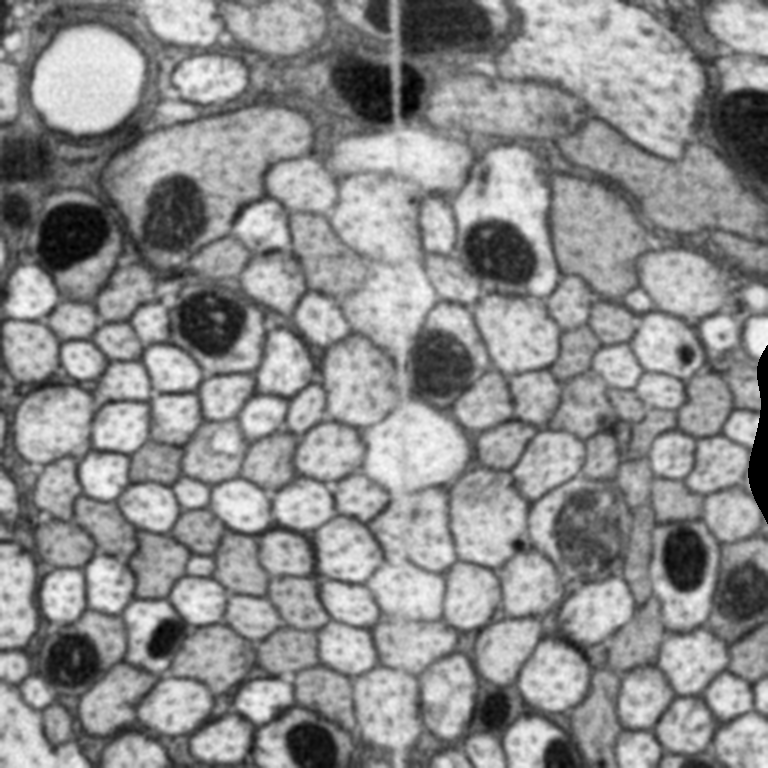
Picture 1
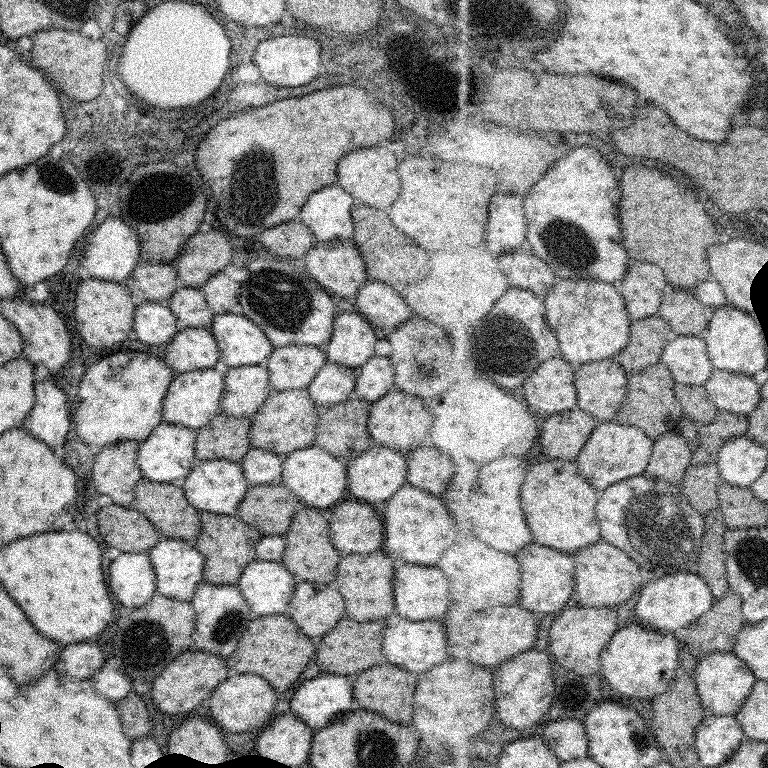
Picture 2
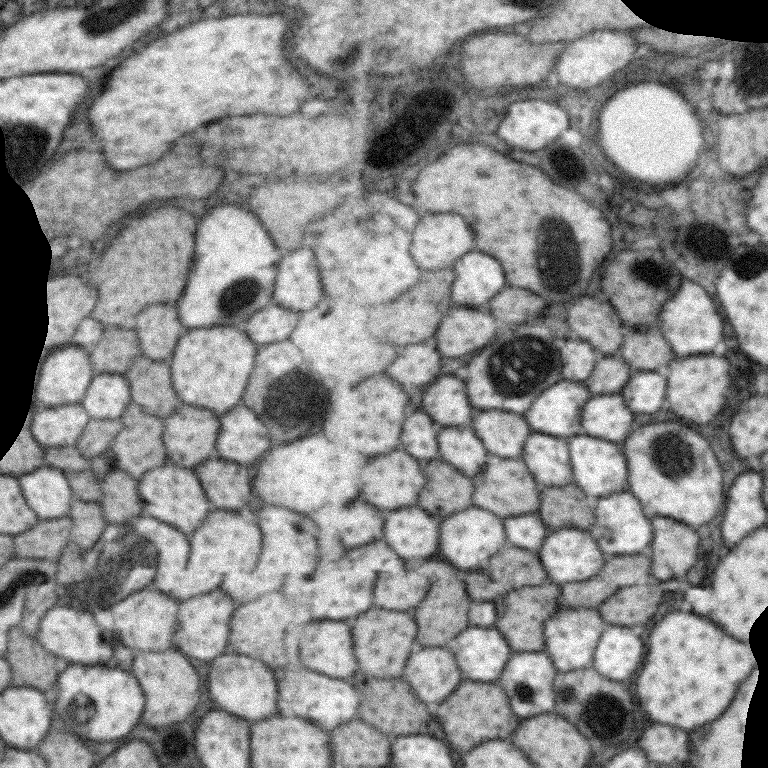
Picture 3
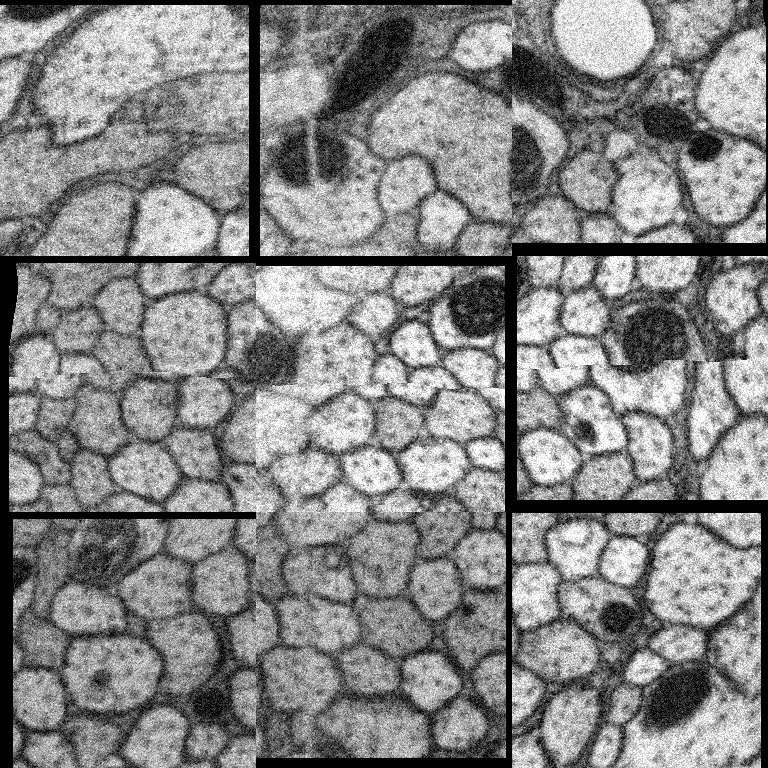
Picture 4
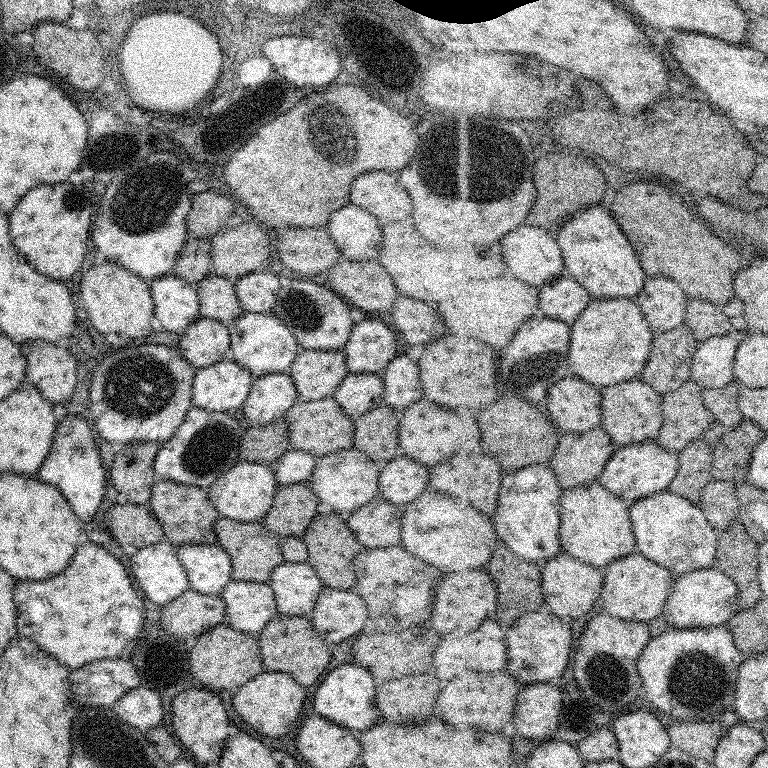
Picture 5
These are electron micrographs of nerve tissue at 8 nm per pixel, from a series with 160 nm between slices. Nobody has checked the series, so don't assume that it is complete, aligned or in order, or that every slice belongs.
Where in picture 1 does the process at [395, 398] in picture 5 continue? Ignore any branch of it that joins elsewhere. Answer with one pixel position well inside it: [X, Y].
[305, 410]

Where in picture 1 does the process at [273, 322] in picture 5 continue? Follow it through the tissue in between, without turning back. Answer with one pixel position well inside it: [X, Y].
[169, 370]

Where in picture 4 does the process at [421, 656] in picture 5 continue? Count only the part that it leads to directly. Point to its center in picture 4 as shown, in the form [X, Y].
[395, 627]

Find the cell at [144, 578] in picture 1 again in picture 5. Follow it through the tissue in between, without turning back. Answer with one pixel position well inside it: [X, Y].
[254, 553]

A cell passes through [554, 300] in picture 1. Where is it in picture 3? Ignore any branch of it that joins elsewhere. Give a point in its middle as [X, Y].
[155, 326]

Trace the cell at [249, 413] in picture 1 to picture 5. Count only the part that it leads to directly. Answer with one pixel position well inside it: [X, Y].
[359, 392]

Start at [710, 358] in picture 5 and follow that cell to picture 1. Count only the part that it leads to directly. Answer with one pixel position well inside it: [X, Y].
[616, 362]

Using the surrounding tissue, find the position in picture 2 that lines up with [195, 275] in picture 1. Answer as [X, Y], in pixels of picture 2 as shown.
[260, 251]

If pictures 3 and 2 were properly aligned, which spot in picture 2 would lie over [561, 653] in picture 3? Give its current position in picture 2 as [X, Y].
[196, 582]

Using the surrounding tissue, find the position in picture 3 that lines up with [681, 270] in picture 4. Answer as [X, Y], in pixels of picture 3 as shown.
[706, 399]

